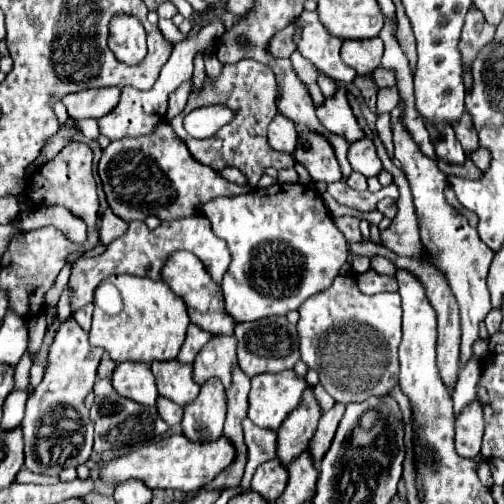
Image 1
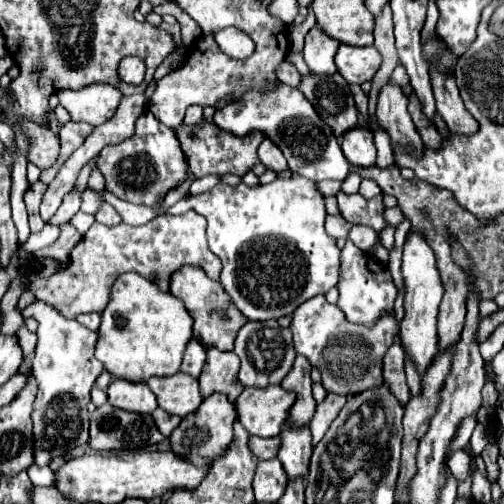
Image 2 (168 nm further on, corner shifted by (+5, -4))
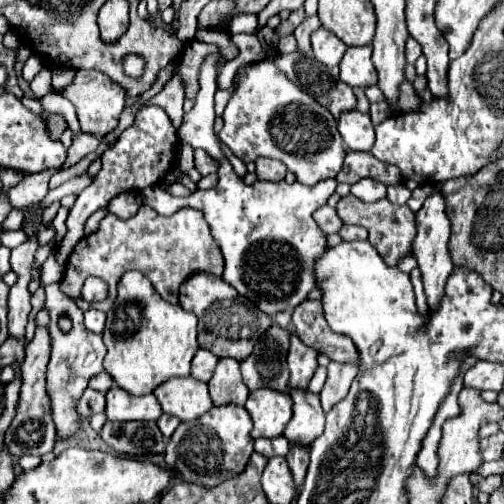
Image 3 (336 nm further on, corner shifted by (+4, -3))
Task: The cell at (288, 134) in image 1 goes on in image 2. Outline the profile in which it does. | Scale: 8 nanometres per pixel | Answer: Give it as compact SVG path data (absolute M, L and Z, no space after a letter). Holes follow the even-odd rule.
M264 139L264 141L260 143L260 147L258 147L258 159L260 159L260 163L262 163L268 171L280 173L280 171L286 171L286 169L288 169L284 155L282 155L280 149L278 149L272 141L268 141L268 139Z

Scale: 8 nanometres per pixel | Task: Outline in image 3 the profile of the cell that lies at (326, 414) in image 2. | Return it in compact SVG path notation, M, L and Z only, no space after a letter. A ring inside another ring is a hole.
M331 362L327 366L327 382L321 390L321 406L323 406L323 412L327 414L337 402L341 402L349 388L351 388L351 382L353 378L357 376L357 366L353 364L337 364L337 362Z

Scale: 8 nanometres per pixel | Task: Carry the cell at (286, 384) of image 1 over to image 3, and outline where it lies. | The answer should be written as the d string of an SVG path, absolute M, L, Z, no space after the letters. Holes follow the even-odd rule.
M261 388L249 394L245 410L253 420L253 438L277 438L283 434L285 424L291 420L293 400L289 392L279 392L273 388Z

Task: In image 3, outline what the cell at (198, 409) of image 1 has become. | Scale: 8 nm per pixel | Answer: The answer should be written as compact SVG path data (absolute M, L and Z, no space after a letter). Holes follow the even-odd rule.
M223 404L213 406L209 412L199 416L191 422L181 422L177 432L169 438L165 450L165 462L179 478L185 482L195 484L219 484L229 476L235 476L245 468L251 452L253 452L253 438L251 438L253 422L243 406L237 404Z

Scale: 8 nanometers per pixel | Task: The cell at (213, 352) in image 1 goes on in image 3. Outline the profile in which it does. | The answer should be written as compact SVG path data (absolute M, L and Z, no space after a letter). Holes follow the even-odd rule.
M221 358L217 362L217 368L213 372L213 378L209 380L209 394L215 406L221 404L245 404L249 390L241 380L239 372L239 362L233 358Z

